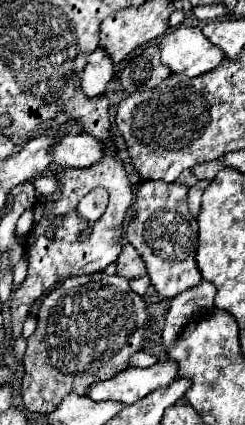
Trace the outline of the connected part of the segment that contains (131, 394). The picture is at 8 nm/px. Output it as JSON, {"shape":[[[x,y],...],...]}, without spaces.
{"shape":[[[161,360],[149,368],[127,368],[109,380],[101,380],[89,388],[87,396],[95,402],[113,400],[123,406],[131,406],[145,398],[149,392],[165,388],[177,378],[177,364],[173,360]]]}

